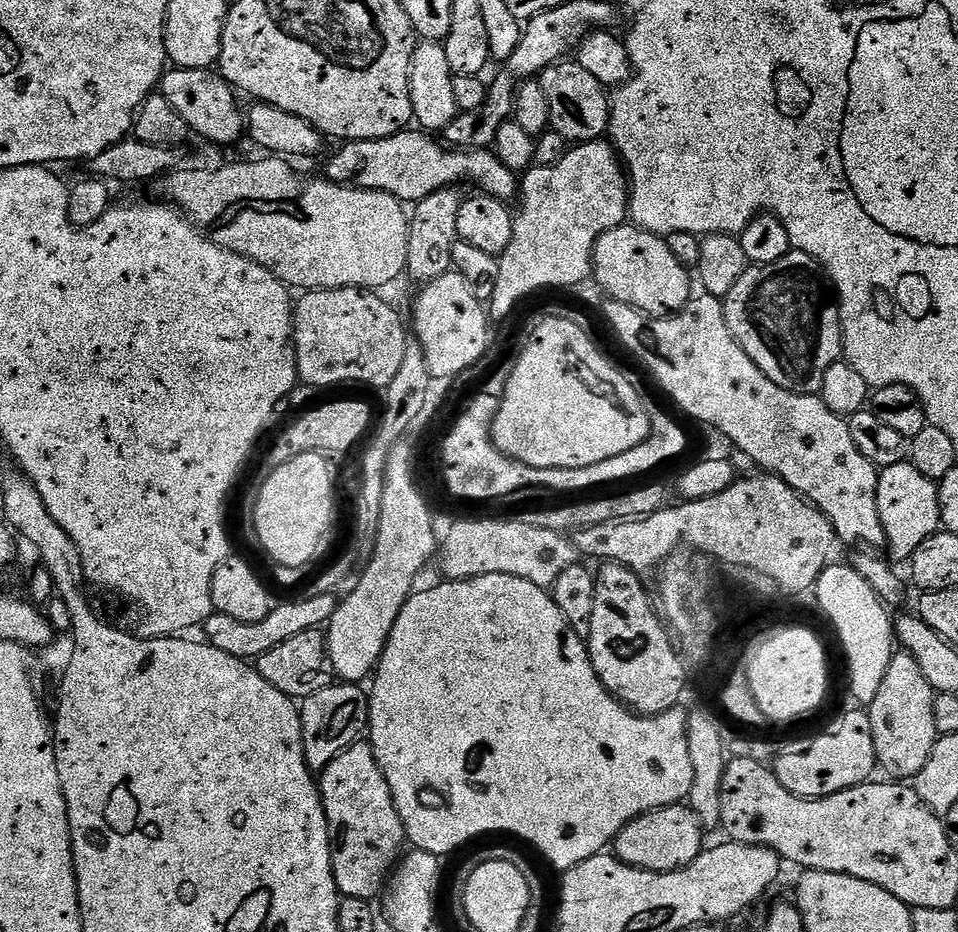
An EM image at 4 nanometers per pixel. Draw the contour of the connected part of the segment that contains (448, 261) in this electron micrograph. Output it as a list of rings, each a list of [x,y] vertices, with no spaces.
[[[456,190],[437,192],[435,196],[427,196],[425,200],[411,209],[408,238],[407,238],[407,266],[408,278],[412,278],[419,285],[442,277],[453,267],[453,248],[458,241],[457,222],[458,210],[465,202],[463,195],[459,196]]]

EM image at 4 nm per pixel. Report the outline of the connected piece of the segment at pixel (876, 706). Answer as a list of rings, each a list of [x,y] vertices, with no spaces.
[[[900,650],[892,657],[885,678],[878,688],[877,697],[867,709],[874,730],[876,759],[881,769],[885,768],[892,778],[915,778],[926,758],[930,758],[937,735],[934,726],[934,698],[930,682],[926,682],[922,666],[909,652]]]

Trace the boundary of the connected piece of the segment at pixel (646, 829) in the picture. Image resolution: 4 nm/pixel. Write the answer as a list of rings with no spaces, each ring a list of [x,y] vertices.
[[[687,803],[671,804],[644,816],[634,818],[619,832],[614,841],[614,852],[619,860],[635,868],[651,872],[673,872],[690,866],[706,847],[706,830]]]

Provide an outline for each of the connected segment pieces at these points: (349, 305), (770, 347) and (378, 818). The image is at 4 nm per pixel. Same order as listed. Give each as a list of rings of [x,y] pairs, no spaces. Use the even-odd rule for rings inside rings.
[[[321,288],[319,290],[308,290],[303,293],[304,296],[295,301],[294,311],[292,313],[292,344],[296,347],[296,374],[301,381],[304,380],[312,388],[328,388],[331,384],[344,384],[347,380],[353,380],[356,384],[369,384],[372,388],[384,390],[388,384],[394,381],[394,376],[401,369],[402,358],[406,353],[406,340],[409,333],[404,330],[404,324],[400,321],[400,316],[383,300],[383,295],[377,294],[372,290],[362,288]]]
[[[789,250],[778,262],[749,266],[722,303],[730,334],[770,382],[799,396],[819,393],[826,370],[841,359],[844,335],[837,297],[813,256]]]
[[[357,742],[334,762],[330,762],[319,773],[320,797],[326,810],[326,822],[332,839],[332,869],[336,885],[341,897],[362,898],[369,902],[375,901],[383,893],[389,877],[393,873],[405,847],[404,823],[394,806],[394,798],[390,794],[390,786],[374,758],[372,745],[367,742]]]

